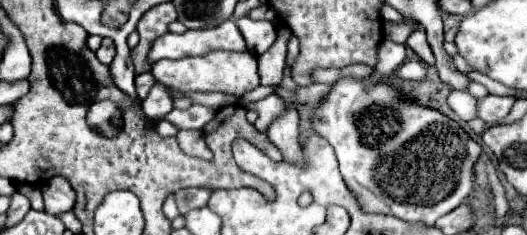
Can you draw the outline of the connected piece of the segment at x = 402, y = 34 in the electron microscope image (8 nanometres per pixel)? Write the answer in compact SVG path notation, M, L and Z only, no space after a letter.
M406 18L406 22L396 24L396 22L384 22L382 32L384 32L384 40L392 40L398 44L404 44L408 34L416 30L416 22L412 18Z

